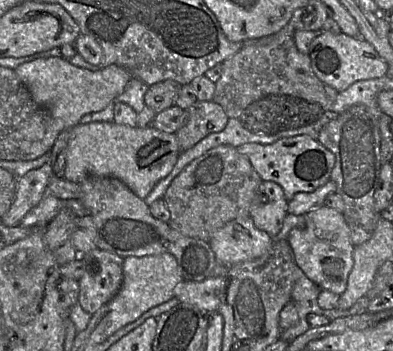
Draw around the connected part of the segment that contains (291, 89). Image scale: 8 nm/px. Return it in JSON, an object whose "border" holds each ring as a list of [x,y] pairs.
{"border":[[[292,24],[285,25],[280,31],[272,36],[268,44],[257,42],[244,42],[244,46],[233,56],[227,58],[222,65],[220,78],[215,82],[213,101],[219,104],[228,118],[238,118],[241,113],[253,102],[268,95],[290,95],[315,102],[324,110],[330,109],[338,92],[323,83],[312,70],[309,54],[301,53],[294,41],[295,29]]]}

